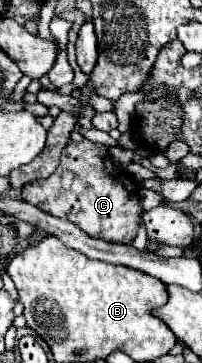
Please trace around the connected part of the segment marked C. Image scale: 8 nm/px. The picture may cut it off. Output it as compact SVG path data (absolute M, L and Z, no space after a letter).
M70 139L62 151L58 169L48 179L38 179L22 187L22 199L54 217L70 219L94 239L124 245L134 241L142 215L140 193L134 179L112 163L108 147L88 139L80 143Z

